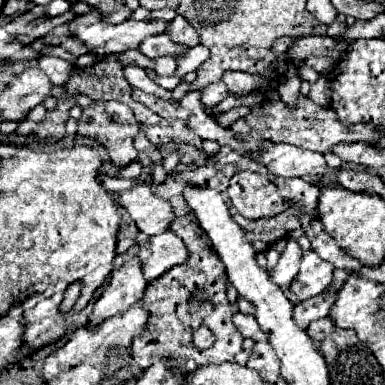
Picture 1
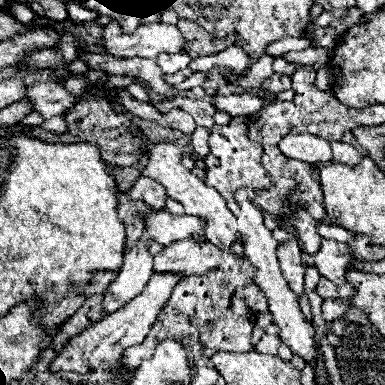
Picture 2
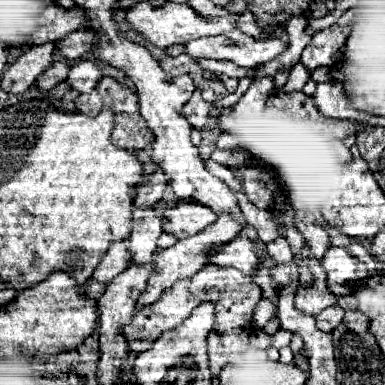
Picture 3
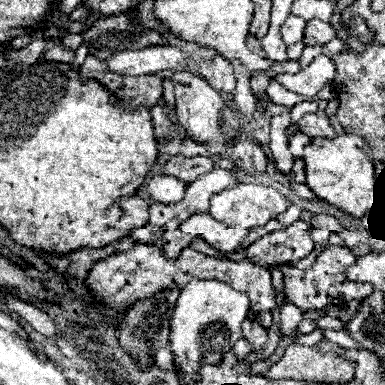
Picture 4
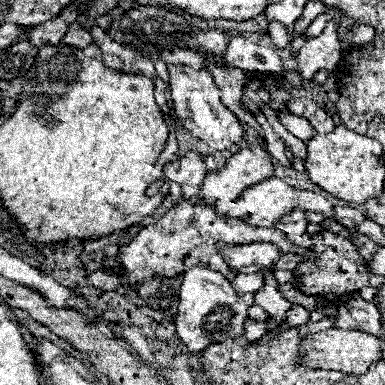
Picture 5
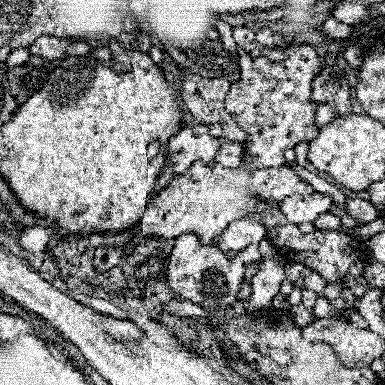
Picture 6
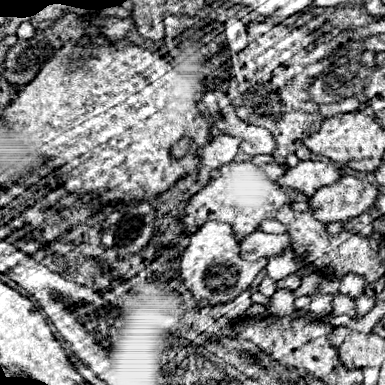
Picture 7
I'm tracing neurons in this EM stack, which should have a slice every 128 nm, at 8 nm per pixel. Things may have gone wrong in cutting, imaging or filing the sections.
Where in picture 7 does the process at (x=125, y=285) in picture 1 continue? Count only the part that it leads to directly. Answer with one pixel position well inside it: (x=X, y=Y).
(x=221, y=149)

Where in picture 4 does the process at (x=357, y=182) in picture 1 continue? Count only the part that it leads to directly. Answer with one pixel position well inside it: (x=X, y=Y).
(x=316, y=125)

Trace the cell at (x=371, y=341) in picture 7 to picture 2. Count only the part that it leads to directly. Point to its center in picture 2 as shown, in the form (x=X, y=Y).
(x=260, y=383)

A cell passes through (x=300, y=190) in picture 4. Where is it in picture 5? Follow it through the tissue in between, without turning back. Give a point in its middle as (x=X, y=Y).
(x=231, y=82)

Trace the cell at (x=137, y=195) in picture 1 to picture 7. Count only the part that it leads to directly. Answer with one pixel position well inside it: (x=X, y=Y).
(x=257, y=246)

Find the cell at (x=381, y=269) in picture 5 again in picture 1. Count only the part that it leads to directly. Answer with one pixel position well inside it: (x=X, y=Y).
(x=315, y=275)

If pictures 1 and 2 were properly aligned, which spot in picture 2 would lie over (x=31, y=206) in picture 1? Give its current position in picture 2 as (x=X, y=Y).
(x=26, y=219)

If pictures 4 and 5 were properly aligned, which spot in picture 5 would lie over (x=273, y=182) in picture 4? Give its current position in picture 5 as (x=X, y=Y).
(x=279, y=182)

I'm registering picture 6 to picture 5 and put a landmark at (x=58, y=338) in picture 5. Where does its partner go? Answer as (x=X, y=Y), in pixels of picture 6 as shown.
(x=45, y=346)

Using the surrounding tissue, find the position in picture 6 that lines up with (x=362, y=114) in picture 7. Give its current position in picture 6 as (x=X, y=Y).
(x=367, y=112)

